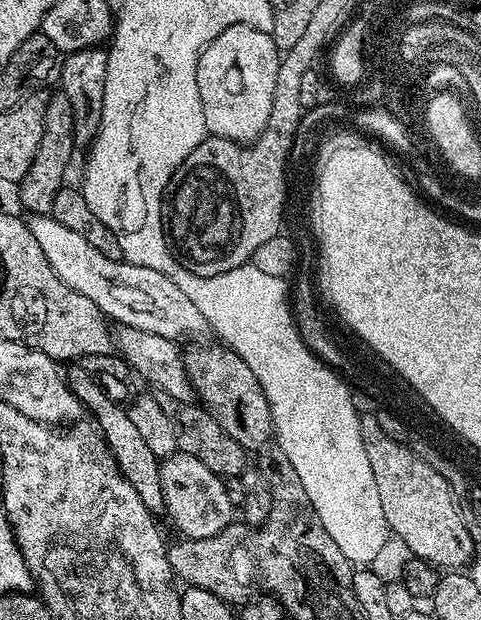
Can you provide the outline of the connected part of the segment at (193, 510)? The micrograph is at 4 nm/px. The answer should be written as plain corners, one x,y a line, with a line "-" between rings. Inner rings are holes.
175,453
161,460
160,489
164,489
164,505
166,515
187,539
204,539
221,536
230,523
230,518
236,515
236,503
230,500
226,492
223,476
212,473
208,465
196,461
196,457
188,457

